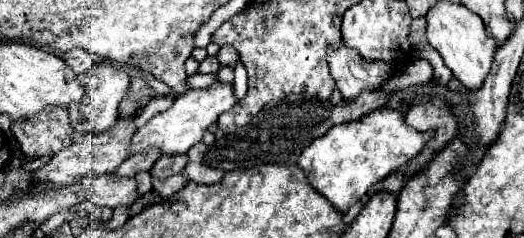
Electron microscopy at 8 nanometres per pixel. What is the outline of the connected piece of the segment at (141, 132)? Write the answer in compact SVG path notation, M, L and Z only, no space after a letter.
M215 82L209 90L191 90L189 94L181 94L175 98L173 106L165 112L151 118L143 128L139 128L131 138L131 154L139 154L145 148L159 148L161 156L173 156L173 154L187 154L187 150L201 142L203 132L217 122L219 114L233 108L237 100L233 98L233 86Z

